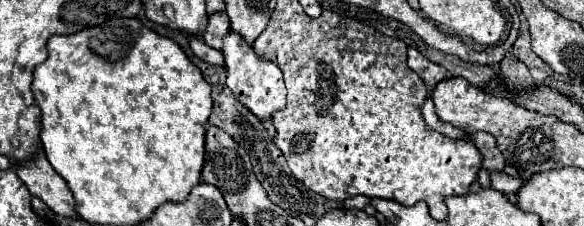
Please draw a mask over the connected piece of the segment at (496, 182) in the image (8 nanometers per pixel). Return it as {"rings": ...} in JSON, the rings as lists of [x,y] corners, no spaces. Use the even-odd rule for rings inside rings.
{"rings":[[[494,172],[490,174],[490,182],[492,182],[492,188],[502,192],[502,194],[510,194],[510,192],[516,192],[524,182],[522,178],[512,178],[504,172]]]}

